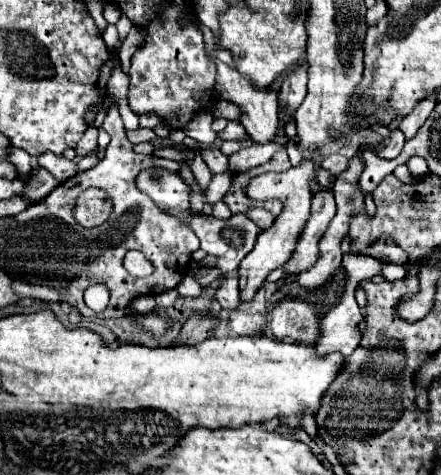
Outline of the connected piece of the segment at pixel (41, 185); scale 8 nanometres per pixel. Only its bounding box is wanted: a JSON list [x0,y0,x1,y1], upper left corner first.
[20,163,58,203]

